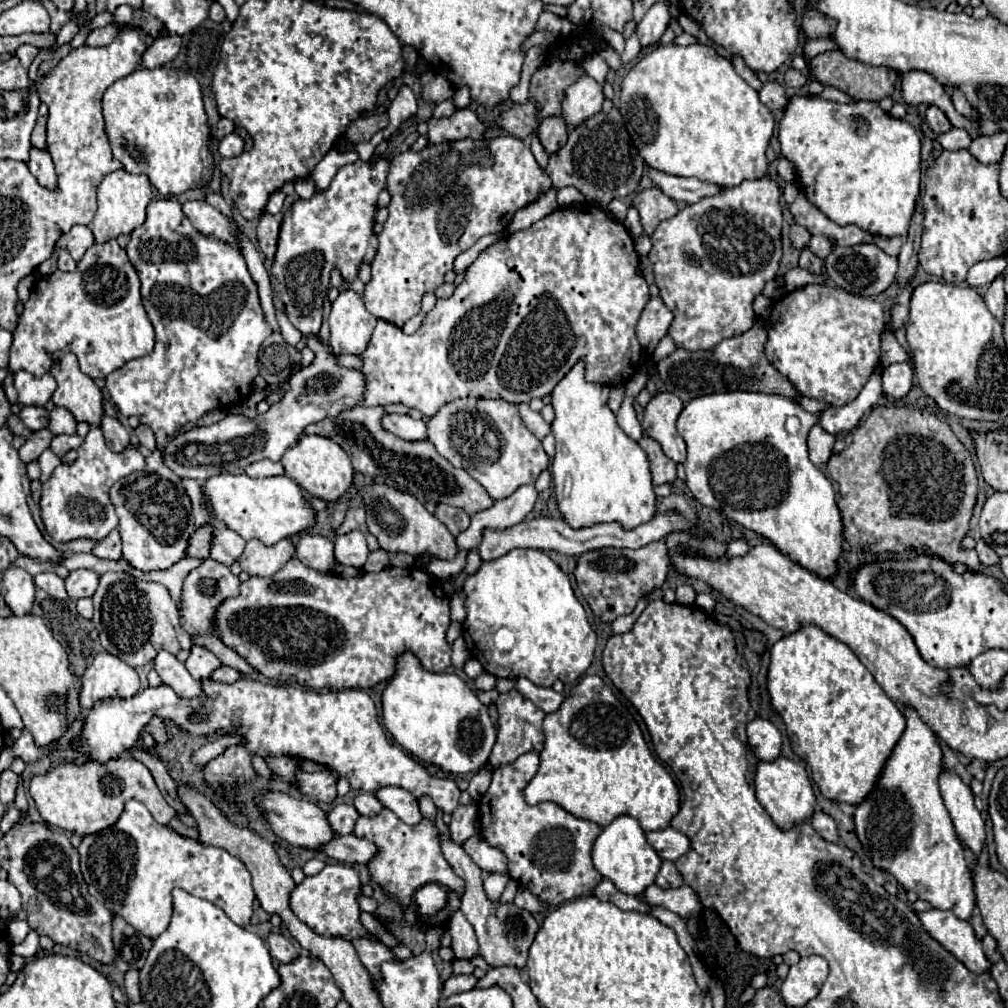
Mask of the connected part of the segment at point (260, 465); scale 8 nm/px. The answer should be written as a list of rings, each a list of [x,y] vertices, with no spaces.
[[[263,459],[263,461],[257,461],[249,467],[245,467],[245,473],[249,477],[275,477],[275,475],[283,475],[283,467],[281,463],[275,463],[271,459]]]

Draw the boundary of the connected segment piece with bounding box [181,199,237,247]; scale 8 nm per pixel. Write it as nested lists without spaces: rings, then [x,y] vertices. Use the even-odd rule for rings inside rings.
[[[197,199],[185,201],[181,205],[181,209],[183,209],[183,213],[187,215],[187,219],[193,223],[193,227],[197,231],[237,247],[237,239],[233,235],[233,225],[227,221],[227,217],[223,213],[219,213],[207,201],[197,201]]]

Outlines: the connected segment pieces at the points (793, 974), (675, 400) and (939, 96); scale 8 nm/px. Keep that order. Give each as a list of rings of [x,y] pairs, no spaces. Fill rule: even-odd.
[[[819,955],[803,957],[797,965],[789,969],[787,979],[781,985],[781,997],[787,1007],[805,1007],[817,997],[825,979],[829,975],[827,961]]]
[[[659,393],[649,401],[643,417],[645,433],[651,439],[655,439],[663,447],[665,455],[669,455],[669,459],[673,459],[675,463],[685,463],[687,457],[685,441],[675,429],[681,411],[683,411],[683,401],[677,395]]]
[[[909,71],[901,79],[901,97],[909,107],[919,105],[935,105],[939,107],[947,119],[953,123],[953,127],[963,127],[971,133],[971,137],[977,137],[979,121],[971,121],[961,117],[951,103],[951,97],[947,91],[925,71]]]

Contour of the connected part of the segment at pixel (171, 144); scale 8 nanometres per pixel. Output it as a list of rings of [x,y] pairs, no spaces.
[[[141,67],[131,75],[115,81],[105,91],[103,115],[113,157],[119,159],[123,163],[123,169],[129,173],[145,173],[161,195],[179,195],[209,183],[213,173],[213,157],[209,151],[211,129],[207,125],[207,115],[203,109],[201,87],[193,75],[171,67]]]

